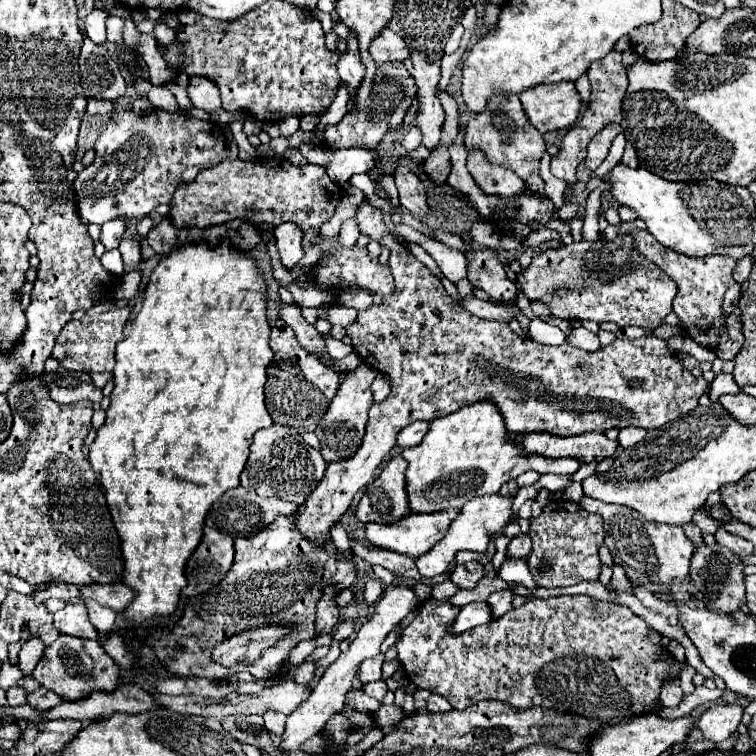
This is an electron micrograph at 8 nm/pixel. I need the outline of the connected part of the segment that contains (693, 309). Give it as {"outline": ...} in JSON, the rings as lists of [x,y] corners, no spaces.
{"outline":[[[633,229],[631,237],[635,239],[635,249],[651,259],[661,271],[665,271],[675,283],[677,283],[677,295],[673,299],[673,313],[679,317],[681,325],[685,329],[695,327],[705,339],[693,339],[701,347],[715,349],[719,345],[723,327],[725,327],[725,315],[723,315],[723,297],[729,287],[735,285],[733,271],[737,267],[735,259],[729,259],[725,255],[707,255],[703,259],[691,259],[687,255],[679,255],[677,251],[671,251],[663,247],[649,231]]]}

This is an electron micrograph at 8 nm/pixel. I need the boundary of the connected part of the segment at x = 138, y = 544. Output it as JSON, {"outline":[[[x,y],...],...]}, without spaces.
{"outline":[[[223,241],[217,249],[209,249],[205,243],[183,245],[179,251],[173,251],[159,261],[155,271],[151,273],[145,293],[137,299],[123,333],[125,337],[123,341],[117,343],[117,353],[115,353],[117,363],[113,369],[115,389],[111,393],[111,405],[107,409],[105,423],[99,427],[97,437],[89,447],[89,463],[93,471],[97,473],[99,483],[105,489],[107,507],[113,517],[115,529],[119,531],[121,551],[123,551],[123,579],[121,581],[135,593],[133,601],[121,611],[121,615],[127,617],[131,625],[143,625],[153,617],[171,617],[177,611],[181,589],[187,587],[185,563],[191,551],[195,551],[199,539],[203,537],[203,523],[205,523],[207,511],[225,491],[239,487],[239,475],[247,463],[253,433],[257,429],[265,429],[273,425],[273,419],[265,407],[265,393],[263,393],[263,385],[267,381],[265,369],[273,359],[273,351],[269,347],[269,323],[265,317],[265,283],[261,279],[261,273],[255,261],[249,255],[231,249],[227,241]]]}

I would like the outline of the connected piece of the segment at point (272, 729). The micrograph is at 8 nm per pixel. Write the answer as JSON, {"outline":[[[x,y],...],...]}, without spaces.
{"outline":[[[267,711],[263,715],[265,719],[265,729],[269,731],[269,735],[273,737],[281,737],[283,735],[283,727],[285,727],[285,715],[283,713],[275,713],[275,711]]]}

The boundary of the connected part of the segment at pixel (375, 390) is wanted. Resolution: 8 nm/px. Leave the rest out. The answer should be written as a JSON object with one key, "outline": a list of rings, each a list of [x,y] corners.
{"outline":[[[379,372],[371,384],[371,390],[374,401],[378,403],[384,401],[391,391],[389,377]]]}

